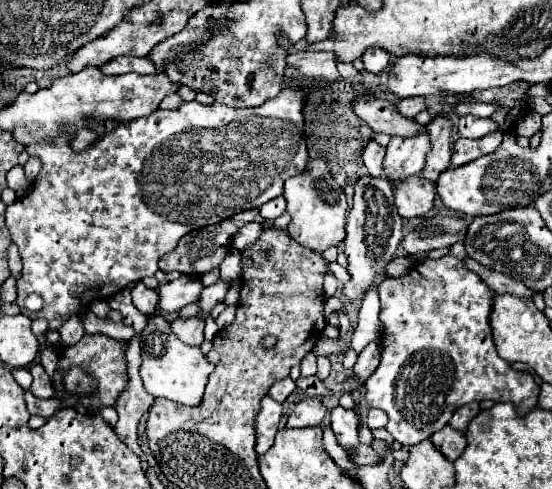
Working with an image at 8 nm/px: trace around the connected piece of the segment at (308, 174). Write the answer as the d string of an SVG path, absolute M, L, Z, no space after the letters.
M325 159L309 161L301 175L287 179L283 197L287 201L287 213L291 215L291 223L287 227L291 239L317 253L331 245L339 245L345 239L345 221L349 211L345 191L335 183Z

